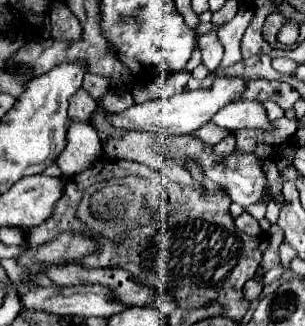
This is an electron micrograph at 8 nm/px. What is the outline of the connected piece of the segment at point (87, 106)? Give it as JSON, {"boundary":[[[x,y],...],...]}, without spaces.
{"boundary":[[[80,88],[72,98],[70,98],[70,108],[68,108],[68,116],[76,122],[88,122],[92,112],[96,110],[96,102],[92,98],[88,98],[88,94]]]}

